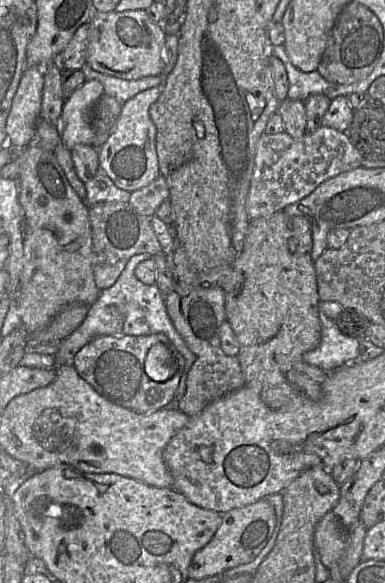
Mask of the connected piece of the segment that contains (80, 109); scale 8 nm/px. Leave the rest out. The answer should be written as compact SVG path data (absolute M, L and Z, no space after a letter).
M85 80L64 102L59 121L61 143L68 149L75 145L92 145L92 109L104 94L103 85L98 80Z

